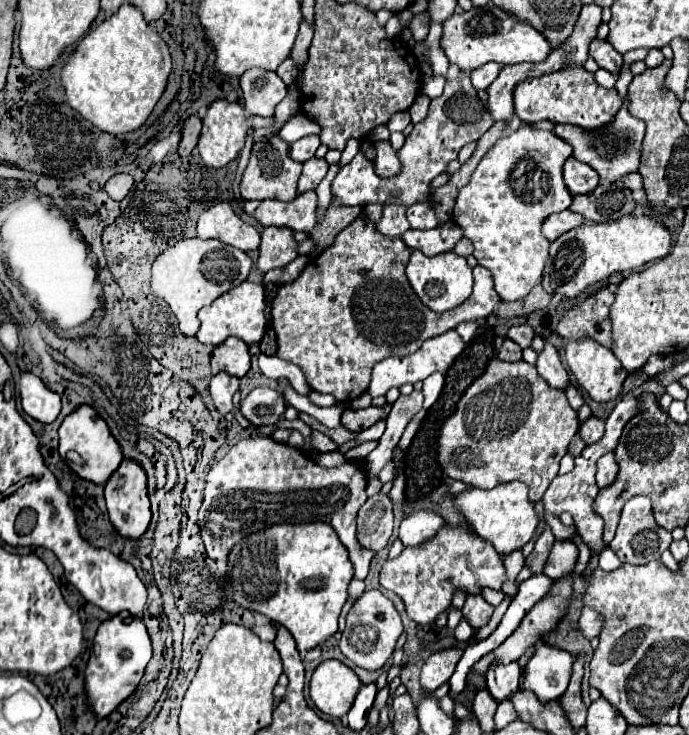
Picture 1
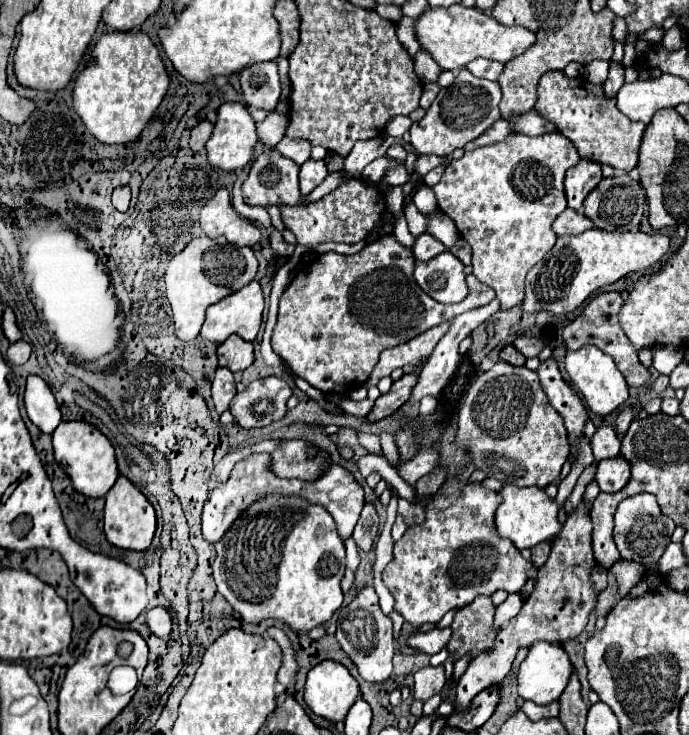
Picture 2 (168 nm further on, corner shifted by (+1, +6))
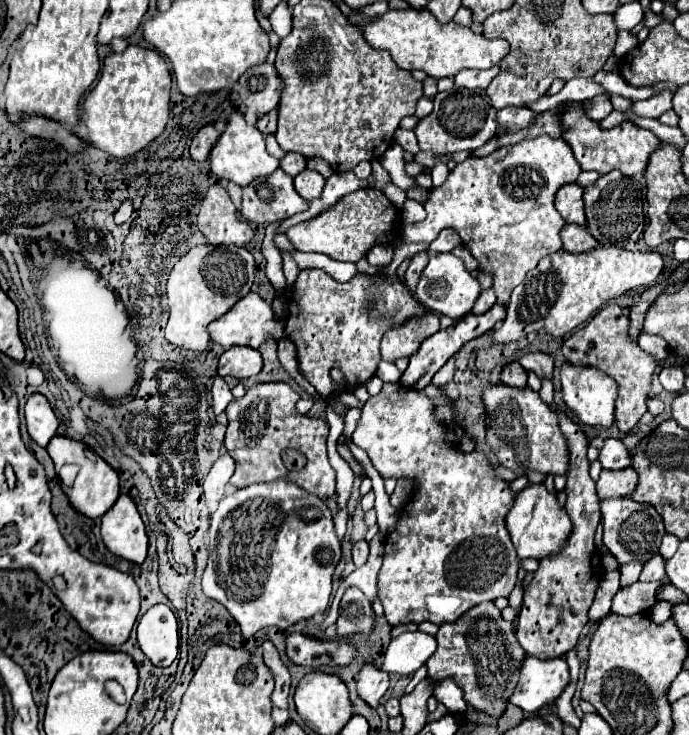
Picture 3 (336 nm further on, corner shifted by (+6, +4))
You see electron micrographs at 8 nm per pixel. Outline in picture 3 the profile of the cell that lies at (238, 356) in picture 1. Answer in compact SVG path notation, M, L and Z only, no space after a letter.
M234 345L226 349L218 361L218 375L226 377L232 375L236 379L246 379L256 375L262 369L262 357L252 347Z

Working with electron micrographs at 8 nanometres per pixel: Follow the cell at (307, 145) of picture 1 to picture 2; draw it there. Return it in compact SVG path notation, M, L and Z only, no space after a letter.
M283 137L283 139L275 145L275 149L277 149L283 157L295 161L297 165L303 165L303 163L311 157L311 143L305 141L305 139L289 139L289 137Z

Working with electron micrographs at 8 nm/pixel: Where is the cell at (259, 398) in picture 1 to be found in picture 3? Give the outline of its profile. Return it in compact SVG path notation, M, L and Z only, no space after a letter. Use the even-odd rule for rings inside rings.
M282 381L270 383L256 383L252 385L244 397L234 399L226 407L228 415L228 429L226 429L226 449L236 461L236 471L230 479L230 485L240 489L254 483L270 483L276 479L288 477L298 487L318 495L328 497L336 489L336 477L328 463L326 455L326 437L328 425L320 419L310 419L296 411L296 401L300 395ZM308 435L308 439L306 439ZM284 449L296 449L306 457L306 465L300 471L288 471L280 459Z

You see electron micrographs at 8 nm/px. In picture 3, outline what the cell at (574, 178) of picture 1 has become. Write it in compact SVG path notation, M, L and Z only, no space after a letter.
M568 183L568 185L558 189L558 193L556 193L556 209L564 217L564 221L576 223L576 225L586 223L582 193L584 193L584 187L578 185L578 183Z

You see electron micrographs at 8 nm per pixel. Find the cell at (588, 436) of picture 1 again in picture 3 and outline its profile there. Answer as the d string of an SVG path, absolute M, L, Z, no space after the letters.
M608 437L604 439L604 445L600 449L600 463L604 469L612 469L612 471L626 469L630 467L630 453L620 439Z

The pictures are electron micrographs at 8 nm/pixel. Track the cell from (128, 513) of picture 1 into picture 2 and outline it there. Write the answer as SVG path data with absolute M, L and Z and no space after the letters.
M119 477L115 487L107 493L105 503L105 537L109 543L121 549L131 551L147 551L155 535L155 511L153 505L147 501L147 497L127 479Z

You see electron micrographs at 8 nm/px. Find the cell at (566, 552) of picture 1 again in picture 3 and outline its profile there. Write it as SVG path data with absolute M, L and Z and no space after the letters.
M384 383L380 395L370 397L370 399L364 403L362 415L360 415L358 425L356 425L354 433L352 433L354 445L366 449L368 457L372 459L372 465L376 467L376 471L378 471L382 477L396 477L396 479L398 479L398 477L410 477L410 479L414 479L414 483L416 483L414 497L402 507L402 515L400 515L398 527L384 539L384 563L382 563L382 569L380 569L380 573L378 573L378 597L380 597L380 601L382 601L382 605L384 605L384 617L388 619L390 625L422 623L422 621L432 621L432 623L436 623L436 625L442 625L442 623L446 623L446 621L456 621L456 619L458 619L460 615L464 615L470 607L478 605L478 603L484 603L484 601L480 601L480 557L486 555L486 553L482 553L482 547L484 547L484 545L494 545L494 549L492 549L492 553L490 553L490 555L494 555L494 563L490 563L490 565L494 565L494 567L488 567L488 569L482 567L482 571L494 571L494 575L486 575L486 577L482 575L482 591L484 591L484 583L494 581L494 595L506 595L506 597L508 597L510 591L512 591L512 587L514 587L514 583L516 583L516 573L518 573L518 557L516 557L514 545L512 545L512 541L510 541L510 537L508 537L508 531L504 529L504 517L506 517L508 509L512 507L514 493L508 489L508 483L506 483L506 481L502 481L502 479L498 479L498 477L492 475L492 467L488 465L488 459L486 459L482 453L460 453L460 451L456 451L456 445L444 443L444 439L442 439L444 425L434 419L434 413L432 413L432 411L434 411L434 403L432 403L422 391L416 393L414 389L402 389L398 383L396 383L396 385Z

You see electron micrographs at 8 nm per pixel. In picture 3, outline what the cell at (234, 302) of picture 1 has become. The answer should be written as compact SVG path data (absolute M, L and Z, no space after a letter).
M248 293L228 313L212 321L212 325L208 325L208 333L210 333L210 339L214 343L220 343L224 349L232 345L248 345L248 347L258 349L258 345L264 343L268 337L276 341L284 337L284 321L274 319L272 307L258 293Z

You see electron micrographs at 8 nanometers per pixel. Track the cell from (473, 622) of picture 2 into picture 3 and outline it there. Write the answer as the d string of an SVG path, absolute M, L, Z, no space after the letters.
M480 603L464 613L464 617L440 625L436 641L438 649L426 661L428 677L434 681L442 681L446 677L456 679L466 693L468 705L488 711L492 717L500 717L512 689L516 687L522 659L526 657L524 649L512 635L512 625L500 617L500 609L496 609L494 603Z

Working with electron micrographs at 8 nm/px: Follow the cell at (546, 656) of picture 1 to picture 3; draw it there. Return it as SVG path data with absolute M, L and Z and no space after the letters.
M526 657L522 661L518 685L510 697L510 703L518 705L526 713L536 713L558 699L568 685L568 665L564 659L538 659Z

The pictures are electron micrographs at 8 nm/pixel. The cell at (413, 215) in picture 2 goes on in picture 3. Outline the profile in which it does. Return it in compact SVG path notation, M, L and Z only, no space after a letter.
M552 137L524 139L516 145L500 147L486 157L468 157L464 163L458 163L450 171L448 179L440 187L434 187L430 191L428 201L424 203L426 219L418 223L402 225L402 239L404 243L432 243L438 237L440 229L446 227L454 229L460 235L462 243L470 249L470 253L478 261L478 271L492 275L494 281L492 289L498 297L498 305L506 307L512 289L520 285L526 273L534 269L542 257L562 249L562 241L558 233L566 221L554 207L554 195L562 185L574 183L580 171L582 169L574 159L570 145L564 139L552 139Z

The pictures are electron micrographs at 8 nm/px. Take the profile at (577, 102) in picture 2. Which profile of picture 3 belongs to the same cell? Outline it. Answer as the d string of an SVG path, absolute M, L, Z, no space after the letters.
M564 103L564 109L560 109L560 125L562 125L562 139L572 147L576 161L580 163L582 171L598 171L598 173L610 173L614 169L622 171L624 175L634 175L646 169L650 153L660 145L660 139L642 127L638 127L632 121L624 121L624 127L612 127L602 129L600 121L590 119L580 103Z

